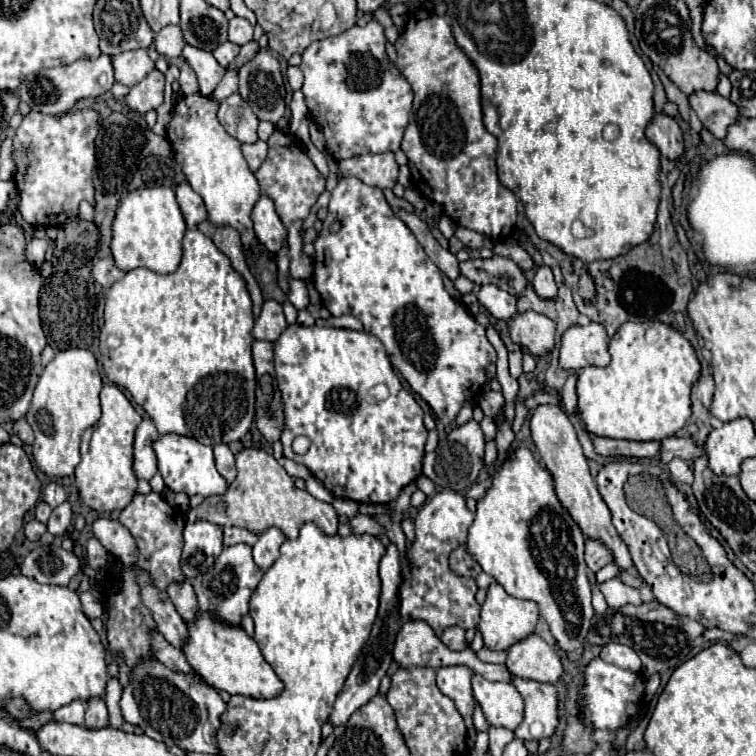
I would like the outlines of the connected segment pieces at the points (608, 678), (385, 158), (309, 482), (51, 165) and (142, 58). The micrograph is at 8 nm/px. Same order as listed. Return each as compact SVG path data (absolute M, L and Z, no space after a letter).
M592 659L584 669L582 685L578 687L578 719L592 727L592 729L618 729L628 725L630 713L638 713L636 707L640 707L644 695L644 679L638 673L628 673L626 669L620 669L616 665L604 663L602 659Z
M392 151L356 155L338 163L338 175L358 177L366 185L392 189L398 179L398 163Z
M312 475L306 479L306 491L308 491L310 495L314 495L316 499L320 499L320 501L328 501L328 503L332 503L332 499L334 499L332 493L330 493L330 491L328 491L316 477L312 477Z
M92 109L70 111L60 117L44 115L38 111L30 111L14 135L14 161L16 173L14 181L18 187L20 203L18 209L22 217L34 227L50 227L50 225L64 225L70 217L78 217L78 203L88 199L94 203L94 185L92 185L92 169L96 161L94 139L98 135L98 113Z
M146 49L120 53L112 57L112 65L114 65L114 79L128 87L140 83L154 69L154 61L148 57Z

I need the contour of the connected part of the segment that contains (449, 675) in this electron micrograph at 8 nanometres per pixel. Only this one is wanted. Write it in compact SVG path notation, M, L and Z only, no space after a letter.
M458 665L458 667L440 667L438 679L436 679L438 689L454 701L456 709L464 717L464 723L468 729L466 743L470 749L474 749L474 743L476 743L476 731L472 725L472 711L474 711L474 697L472 697L472 687L470 687L472 675L474 673L468 667Z

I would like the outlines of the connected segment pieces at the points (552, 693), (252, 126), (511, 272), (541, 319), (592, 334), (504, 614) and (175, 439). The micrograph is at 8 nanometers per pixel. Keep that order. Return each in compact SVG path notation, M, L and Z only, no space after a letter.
M512 675L512 685L524 699L524 721L514 731L524 741L540 741L558 725L558 695L554 685Z
M232 93L230 97L226 97L220 103L218 119L224 125L224 129L228 131L228 135L236 137L240 143L258 141L258 135L256 135L258 119L252 113L252 109L248 109L248 103L238 93Z
M496 255L488 261L484 261L480 257L462 261L460 273L476 285L484 285L484 283L500 285L500 289L504 289L504 291L508 291L516 297L526 287L526 277L524 277L522 269L512 259L506 259L506 257L500 257L500 255Z
M536 311L516 313L508 321L508 333L512 343L536 357L554 349L554 323Z
M590 323L590 325L574 325L570 327L560 341L560 357L558 357L558 365L560 369L566 371L578 371L582 367L588 365L608 365L610 357L608 357L608 335L604 333L604 325L600 323Z
M492 583L488 587L486 601L484 601L482 611L480 611L480 623L478 623L478 629L480 629L482 637L484 637L486 647L490 647L494 651L506 651L508 645L528 637L528 633L534 631L536 621L538 621L538 605L534 601L510 597L504 591L504 587L498 585L498 583Z
M162 435L154 443L154 451L158 457L158 471L170 491L176 493L186 493L188 497L192 495L216 495L224 493L228 489L228 481L218 473L212 457L212 447L206 447L198 443L196 439L182 437L182 435Z

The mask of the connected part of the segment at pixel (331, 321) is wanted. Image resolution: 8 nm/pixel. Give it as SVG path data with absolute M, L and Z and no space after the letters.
M340 315L340 317L328 317L328 319L318 319L318 325L326 325L326 327L344 327L344 329L354 329L360 331L362 325L360 321L356 321L356 317L352 315Z

